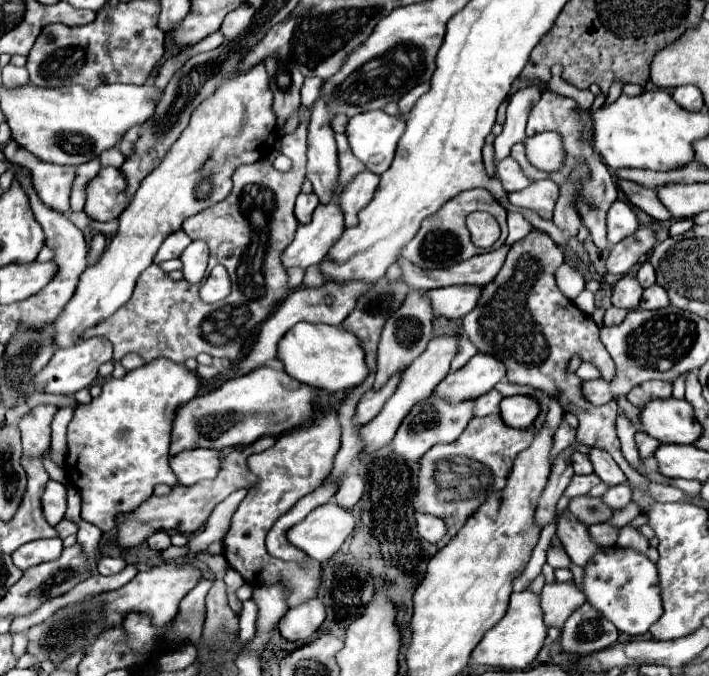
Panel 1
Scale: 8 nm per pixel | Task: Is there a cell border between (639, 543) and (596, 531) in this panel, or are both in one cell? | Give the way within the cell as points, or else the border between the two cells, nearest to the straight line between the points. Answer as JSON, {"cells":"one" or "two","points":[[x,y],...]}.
{"cells":"two","points":[[616,546],[616,542],[619,538],[620,530],[622,529],[622,527]]}

